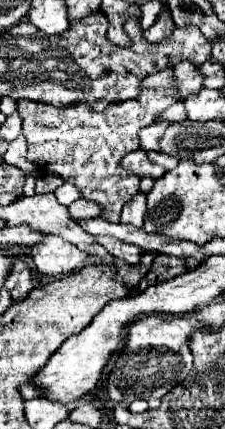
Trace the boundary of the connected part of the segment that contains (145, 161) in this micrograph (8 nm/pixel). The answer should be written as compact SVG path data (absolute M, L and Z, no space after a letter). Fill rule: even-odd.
M139 149L139 151L133 151L133 153L129 153L129 155L125 155L125 157L121 159L119 167L121 167L123 171L135 173L139 179L143 179L143 177L159 179L159 177L165 173L165 169L159 167L159 165L153 165L153 163L149 161L149 157L147 157L145 153L141 153L141 149Z

